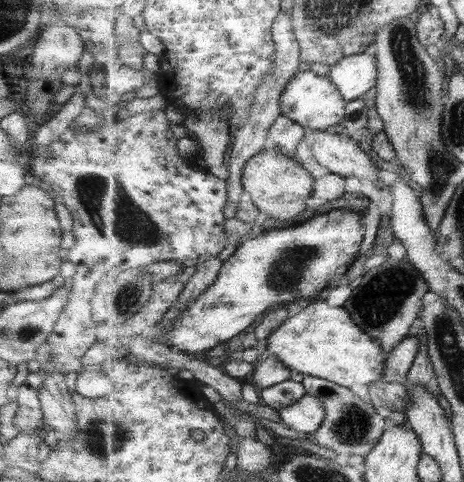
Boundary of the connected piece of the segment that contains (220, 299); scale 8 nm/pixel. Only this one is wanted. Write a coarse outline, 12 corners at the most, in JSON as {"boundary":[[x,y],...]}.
{"boundary":[[346,209],[240,244],[164,344],[203,356],[326,290],[358,257]]}

